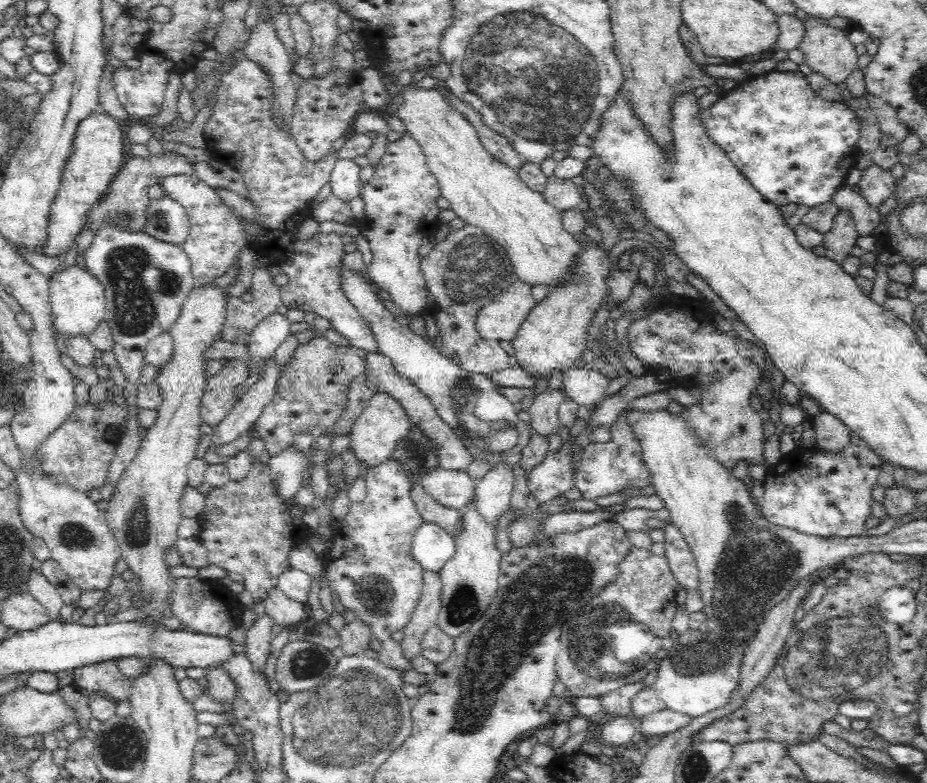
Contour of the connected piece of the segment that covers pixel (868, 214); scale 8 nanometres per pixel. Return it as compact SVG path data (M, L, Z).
M846 184L833 195L832 201L842 211L850 214L860 238L873 236L874 229L881 222L877 209L872 209L855 187Z

